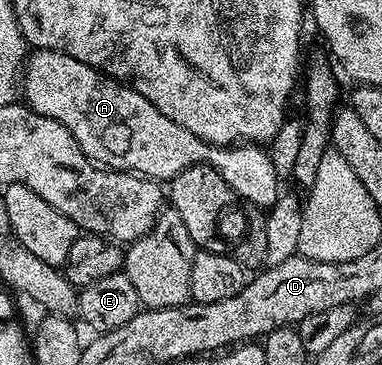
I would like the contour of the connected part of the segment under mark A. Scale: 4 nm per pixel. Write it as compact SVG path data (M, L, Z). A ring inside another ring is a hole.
M49 49L29 52L22 66L22 97L28 108L38 115L46 115L62 123L62 127L66 127L66 131L74 135L84 153L109 169L131 171L149 179L171 179L191 165L207 163L214 167L214 171L218 171L218 175L222 175L222 179L226 179L239 200L241 197L242 200L249 201L249 206L271 207L282 192L280 181L276 178L276 165L260 150L263 148L259 144L241 143L231 147L207 145L205 141L198 139L198 135L190 135L186 127L173 125L170 119L166 119L166 115L162 115L162 111L158 111L158 107L150 103L150 99L138 95L138 91L134 91L129 85L121 85L113 77L82 63L82 59L74 59L74 55Z

